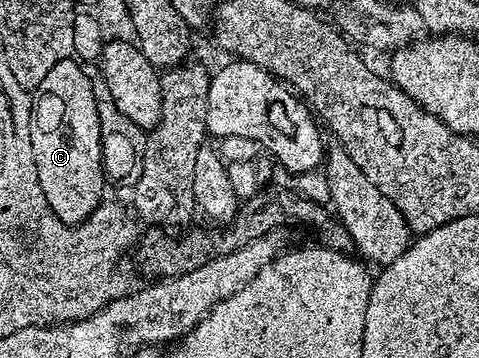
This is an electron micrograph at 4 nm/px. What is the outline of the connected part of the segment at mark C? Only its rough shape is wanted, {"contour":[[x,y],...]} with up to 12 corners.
{"contour":[[57,61],[32,93],[46,202],[78,226],[103,200],[87,70]]}

